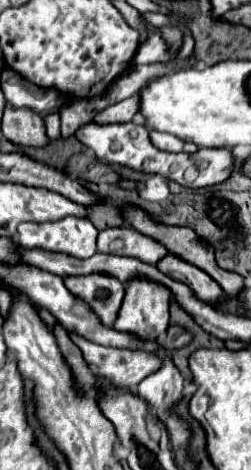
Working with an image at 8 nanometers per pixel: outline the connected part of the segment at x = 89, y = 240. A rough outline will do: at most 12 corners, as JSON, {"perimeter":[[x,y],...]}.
{"perimeter":[[68,215],[20,223],[18,243],[88,259],[98,229]]}

